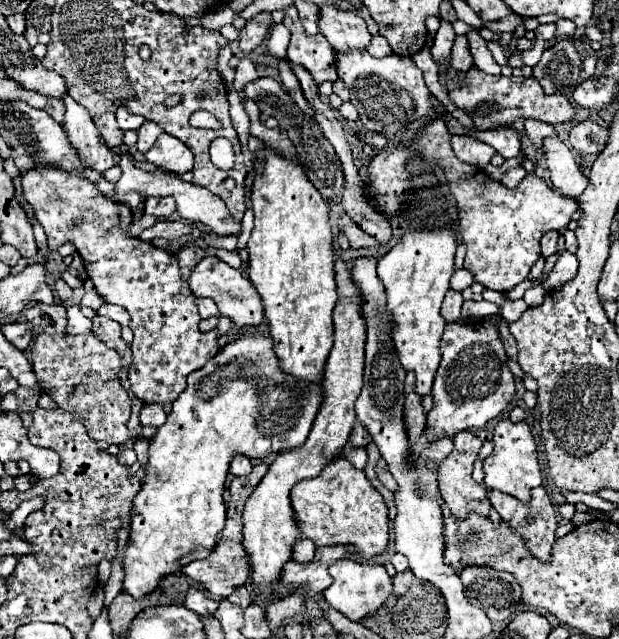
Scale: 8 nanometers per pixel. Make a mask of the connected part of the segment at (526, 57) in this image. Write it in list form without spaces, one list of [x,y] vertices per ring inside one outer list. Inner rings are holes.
[[[535,39],[533,48],[531,50],[525,50],[521,54],[521,58],[525,65],[531,68],[537,65],[547,44],[551,45],[552,41],[551,40],[543,41]]]

